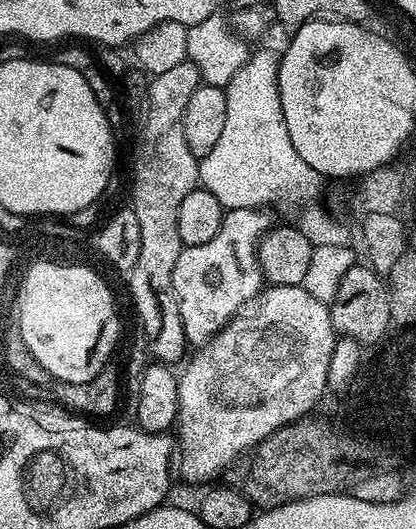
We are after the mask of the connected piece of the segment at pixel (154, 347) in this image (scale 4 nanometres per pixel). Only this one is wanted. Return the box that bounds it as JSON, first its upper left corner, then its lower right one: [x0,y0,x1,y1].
[128,58,200,366]

